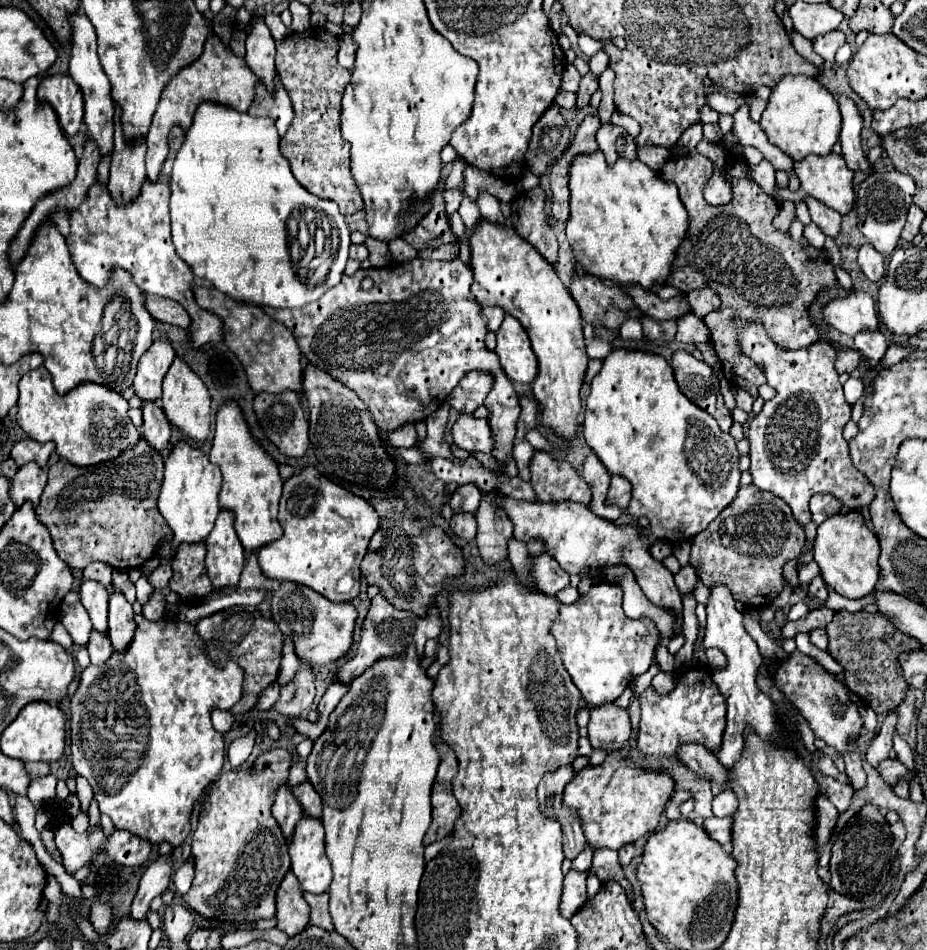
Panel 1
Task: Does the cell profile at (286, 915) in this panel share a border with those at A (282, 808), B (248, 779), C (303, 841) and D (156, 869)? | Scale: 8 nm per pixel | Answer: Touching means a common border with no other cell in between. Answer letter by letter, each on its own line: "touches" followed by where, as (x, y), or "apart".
A: apart
B: touches (276, 890)
C: touches (297, 879)
D: apart

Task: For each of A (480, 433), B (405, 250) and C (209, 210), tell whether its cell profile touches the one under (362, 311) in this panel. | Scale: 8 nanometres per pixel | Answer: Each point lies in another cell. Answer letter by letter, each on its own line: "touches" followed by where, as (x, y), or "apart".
A: touches (491, 435)
B: touches (404, 261)
C: touches (318, 298)

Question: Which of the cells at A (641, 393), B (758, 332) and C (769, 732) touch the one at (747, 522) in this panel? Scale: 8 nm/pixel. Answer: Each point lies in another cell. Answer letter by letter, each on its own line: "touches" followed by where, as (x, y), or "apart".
A: touches (718, 514)
B: touches (780, 499)
C: touches (726, 587)

